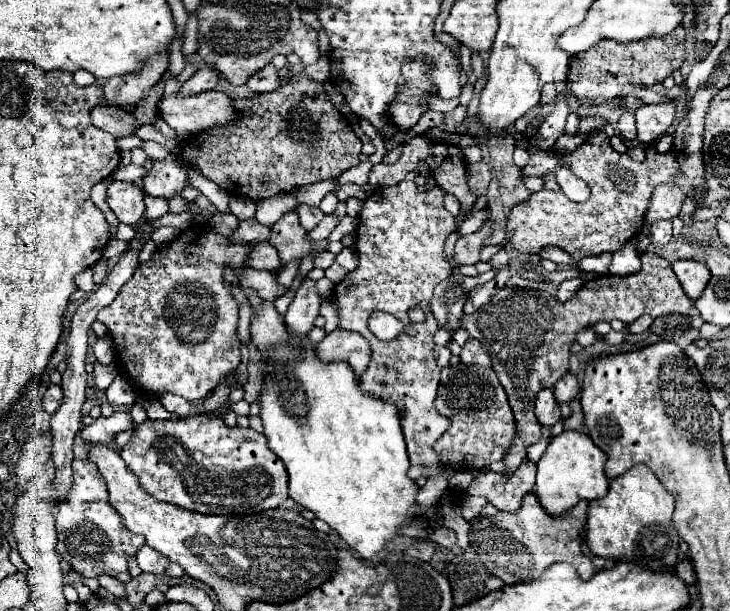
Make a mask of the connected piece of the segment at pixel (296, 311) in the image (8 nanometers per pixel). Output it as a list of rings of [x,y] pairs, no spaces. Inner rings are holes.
[[[305,278],[285,314],[285,322],[293,338],[305,338],[309,334],[309,330],[313,328],[313,320],[319,316],[319,306],[321,294],[317,290],[317,282]]]

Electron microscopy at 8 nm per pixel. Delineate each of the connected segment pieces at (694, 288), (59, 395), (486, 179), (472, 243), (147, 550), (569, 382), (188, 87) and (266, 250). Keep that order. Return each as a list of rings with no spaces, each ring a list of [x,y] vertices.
[[[677,260],[673,262],[673,270],[683,286],[683,290],[687,292],[689,298],[697,300],[699,294],[703,292],[703,286],[707,286],[711,272],[705,266],[705,262],[699,260]]]
[[[49,384],[49,386],[47,386],[47,392],[43,394],[43,400],[41,400],[43,410],[45,410],[47,414],[53,414],[53,412],[59,408],[61,400],[63,400],[63,390],[61,390],[61,386]]]
[[[484,161],[470,163],[467,170],[469,170],[469,188],[471,188],[471,192],[485,194],[490,183],[489,165]]]
[[[487,220],[481,230],[477,230],[471,236],[459,236],[455,242],[455,262],[457,264],[477,264],[479,262],[479,250],[485,246],[485,238],[491,234],[491,222]]]
[[[143,546],[139,552],[137,552],[137,564],[141,566],[143,572],[157,572],[157,574],[163,574],[167,564],[169,564],[169,558],[163,556],[161,552],[153,550],[151,546]]]
[[[565,374],[555,386],[553,386],[553,394],[555,394],[555,400],[559,404],[569,404],[573,400],[579,398],[579,382],[577,382],[577,376],[575,374]]]
[[[203,68],[181,86],[179,94],[193,96],[193,94],[201,94],[201,92],[207,92],[207,90],[215,90],[217,80],[219,80],[219,72],[215,68]]]
[[[261,242],[261,244],[257,244],[253,248],[249,268],[261,268],[261,270],[269,270],[269,272],[279,272],[281,266],[283,264],[279,260],[279,254],[269,242]]]

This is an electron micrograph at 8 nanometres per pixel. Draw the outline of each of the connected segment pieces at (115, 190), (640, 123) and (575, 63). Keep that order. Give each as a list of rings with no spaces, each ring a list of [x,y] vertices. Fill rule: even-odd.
[[[111,180],[107,186],[107,204],[115,212],[115,216],[129,226],[135,226],[145,212],[145,194],[133,182]]]
[[[675,102],[641,106],[635,112],[639,142],[643,142],[643,144],[657,142],[667,132],[667,128],[671,126],[673,116],[675,116]]]
[[[679,26],[664,36],[652,34],[638,42],[619,44],[613,40],[602,40],[589,50],[597,50],[597,54],[587,54],[585,50],[571,58],[569,82],[581,104],[601,104],[603,100],[617,98],[621,94],[621,84],[653,86],[679,70],[685,60],[685,28]],[[615,76],[623,76],[623,80]]]

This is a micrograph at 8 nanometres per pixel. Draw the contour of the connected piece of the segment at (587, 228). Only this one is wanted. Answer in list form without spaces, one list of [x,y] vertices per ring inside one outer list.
[[[607,138],[607,150],[599,150],[593,148],[587,142],[587,164],[585,166],[567,166],[577,178],[585,180],[591,196],[587,202],[583,204],[569,204],[569,198],[563,194],[563,190],[559,188],[557,180],[553,174],[545,174],[543,176],[543,190],[531,194],[531,198],[519,206],[515,206],[509,214],[507,220],[507,238],[513,246],[513,250],[519,256],[531,256],[537,254],[543,246],[559,246],[561,250],[569,252],[573,256],[575,262],[579,262],[585,256],[597,256],[603,252],[615,252],[617,248],[621,248],[625,242],[629,242],[633,236],[637,236],[637,232],[641,232],[643,220],[645,220],[645,210],[649,206],[651,200],[651,190],[653,186],[657,186],[659,182],[671,182],[671,178],[675,178],[675,174],[679,172],[677,168],[677,154],[665,152],[659,154],[653,148],[645,150],[647,160],[645,162],[635,162],[631,160],[627,154],[619,154],[609,146],[609,138]]]

